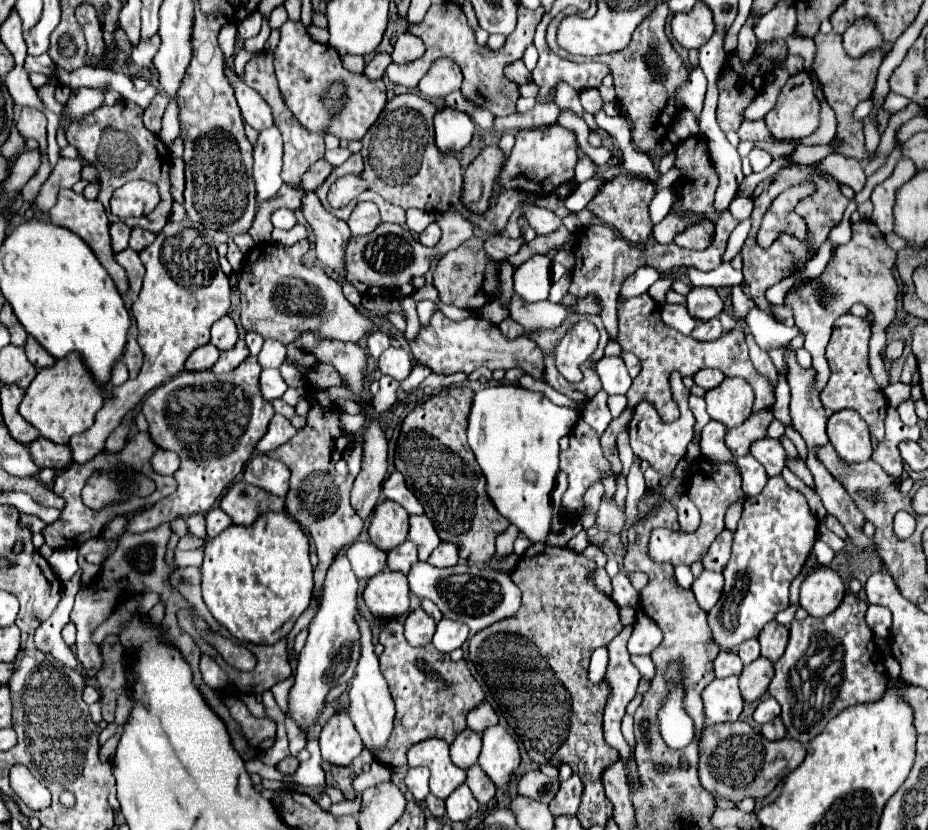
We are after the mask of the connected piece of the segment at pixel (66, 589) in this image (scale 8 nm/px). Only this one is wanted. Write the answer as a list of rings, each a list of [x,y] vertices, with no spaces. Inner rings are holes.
[[[81,570],[71,580],[63,582],[63,596],[61,596],[59,606],[55,608],[53,616],[49,620],[45,620],[35,632],[35,646],[43,652],[53,654],[57,660],[61,660],[69,668],[77,668],[79,662],[77,662],[77,656],[73,654],[71,646],[65,644],[65,640],[61,638],[61,630],[69,622],[73,598],[79,590],[81,590]]]

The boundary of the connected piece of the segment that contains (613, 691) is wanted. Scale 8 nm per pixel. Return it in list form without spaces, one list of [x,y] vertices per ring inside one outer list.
[[[625,626],[613,640],[611,644],[607,646],[609,650],[609,664],[607,664],[607,674],[605,674],[605,682],[609,686],[609,698],[607,698],[607,704],[605,704],[605,714],[603,714],[603,736],[605,736],[605,742],[615,748],[619,752],[619,758],[629,764],[629,758],[631,758],[631,748],[629,744],[625,742],[623,734],[621,734],[621,720],[625,716],[625,706],[629,704],[629,700],[635,696],[635,688],[641,680],[639,676],[639,670],[631,664],[629,660],[629,652],[627,652],[627,640],[631,636],[631,626]]]

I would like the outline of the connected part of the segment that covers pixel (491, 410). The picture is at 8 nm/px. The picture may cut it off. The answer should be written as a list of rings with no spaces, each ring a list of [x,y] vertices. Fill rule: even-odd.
[[[511,384],[475,392],[467,426],[469,446],[487,478],[491,502],[533,544],[547,542],[551,534],[551,492],[559,472],[559,440],[569,434],[582,411],[582,407],[555,406],[545,394]]]

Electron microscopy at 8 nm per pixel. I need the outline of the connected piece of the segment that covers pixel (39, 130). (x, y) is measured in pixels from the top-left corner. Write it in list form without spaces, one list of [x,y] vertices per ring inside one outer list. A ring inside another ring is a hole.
[[[23,106],[15,126],[23,138],[35,138],[41,148],[47,148],[47,118],[39,108]]]

